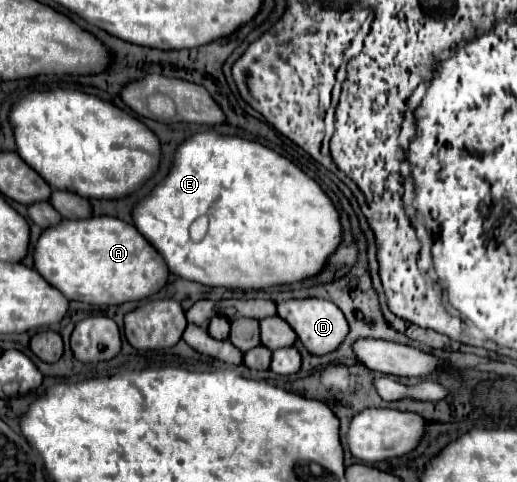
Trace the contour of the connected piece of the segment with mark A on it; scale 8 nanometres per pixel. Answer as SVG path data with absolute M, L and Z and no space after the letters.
M91 216L85 220L63 218L57 226L45 228L33 250L33 266L65 298L87 302L93 306L113 306L147 298L155 294L161 286L165 286L169 276L161 254L151 244L147 244L147 240L137 232L137 228L111 216Z

